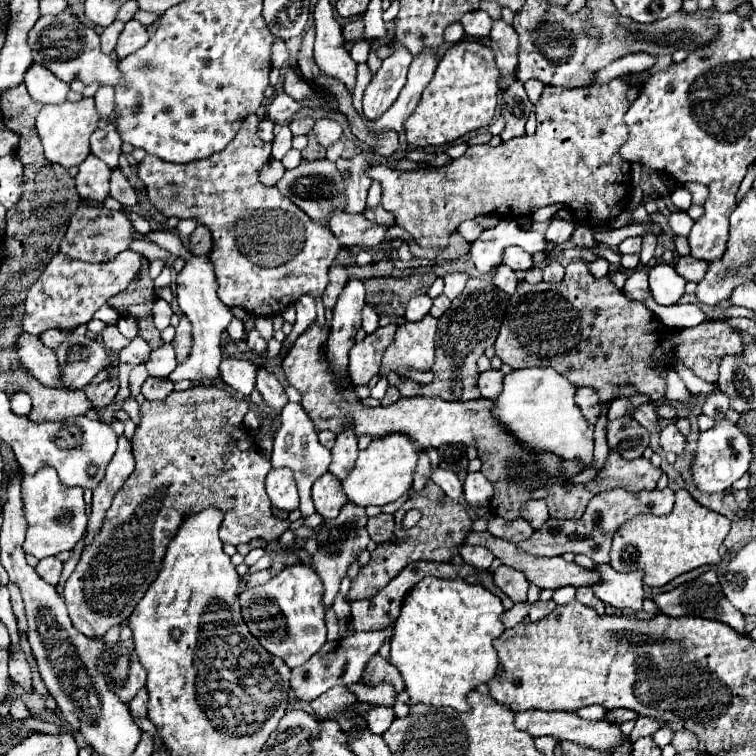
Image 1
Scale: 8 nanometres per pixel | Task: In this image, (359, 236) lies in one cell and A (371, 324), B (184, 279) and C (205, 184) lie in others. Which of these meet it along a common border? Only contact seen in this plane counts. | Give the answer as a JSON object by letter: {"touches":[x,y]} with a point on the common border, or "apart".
{"A":"apart","B":"apart","C":{"touches":[334,235]}}

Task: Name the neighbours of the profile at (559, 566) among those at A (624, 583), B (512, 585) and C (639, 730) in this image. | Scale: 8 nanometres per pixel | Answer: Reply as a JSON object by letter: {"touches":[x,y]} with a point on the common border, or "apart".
{"A":{"touches":[596,576]},"B":{"touches":[518,570]},"C":"apart"}

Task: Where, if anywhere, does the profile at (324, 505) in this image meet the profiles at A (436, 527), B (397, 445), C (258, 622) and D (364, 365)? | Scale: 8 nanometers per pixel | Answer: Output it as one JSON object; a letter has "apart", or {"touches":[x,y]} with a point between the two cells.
{"A":"apart","B":{"touches":[343,491]},"C":"apart","D":"apart"}

